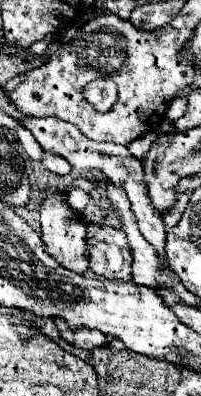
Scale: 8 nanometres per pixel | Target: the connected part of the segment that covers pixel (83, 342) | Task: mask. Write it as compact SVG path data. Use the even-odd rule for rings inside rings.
M54 320L56 330L60 332L60 336L70 342L76 348L84 348L84 350L94 350L106 344L106 336L102 336L102 332L70 332L70 328L66 328L66 324L62 324L62 320Z

